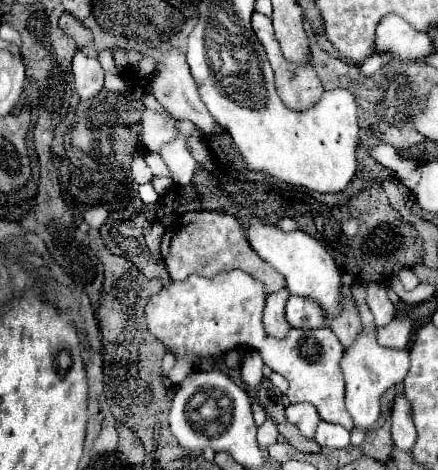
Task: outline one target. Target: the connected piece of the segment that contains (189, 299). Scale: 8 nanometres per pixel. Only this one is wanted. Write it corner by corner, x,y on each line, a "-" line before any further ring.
227,271
213,277
191,275
185,281
171,281
169,287
151,295
145,305
145,321
149,333
177,359
171,369
171,381
179,385
195,369
195,361
201,357
223,355
237,347
253,349
271,371
287,379
287,397
291,403
313,403
323,421
353,429
353,419
345,409
345,383
339,367
343,345
335,333
329,327
289,329
287,337
277,339
263,327
265,299
263,285
245,271

